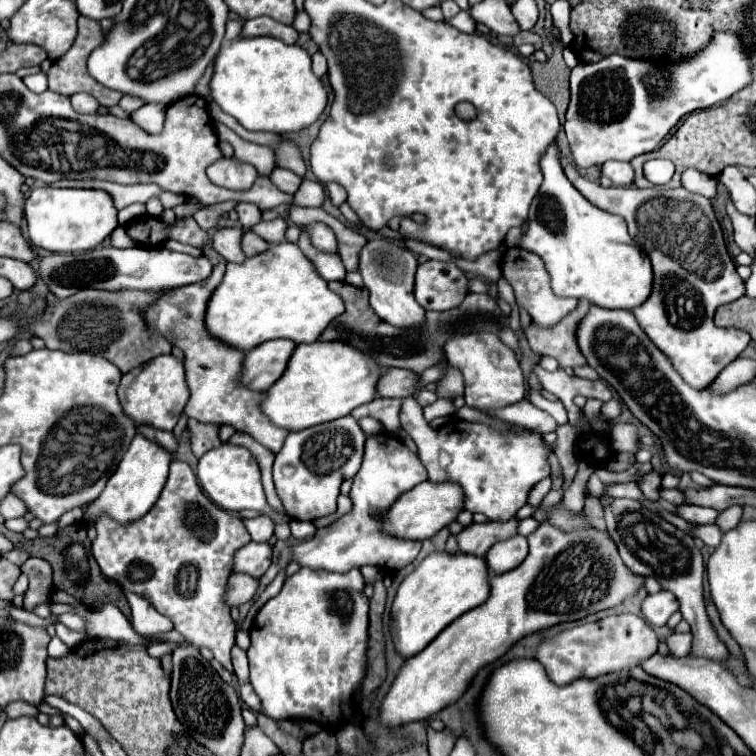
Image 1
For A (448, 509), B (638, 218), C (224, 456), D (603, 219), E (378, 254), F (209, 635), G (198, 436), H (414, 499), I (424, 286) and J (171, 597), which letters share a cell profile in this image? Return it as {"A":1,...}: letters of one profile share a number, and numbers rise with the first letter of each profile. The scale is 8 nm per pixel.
{"A":1,"B":2,"C":3,"D":4,"E":5,"F":6,"G":7,"H":1,"I":8,"J":6}

